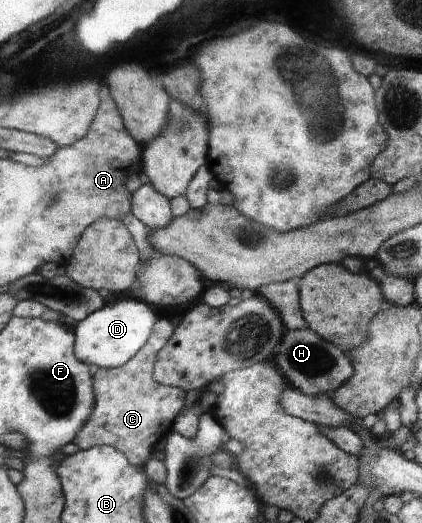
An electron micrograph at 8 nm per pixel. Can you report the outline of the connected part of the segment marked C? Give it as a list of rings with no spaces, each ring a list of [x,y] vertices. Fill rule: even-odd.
[[[162,318],[153,327],[149,341],[124,366],[95,369],[93,413],[73,440],[79,450],[88,450],[98,445],[115,447],[134,467],[142,467],[150,459],[154,445],[158,445],[158,441],[162,441],[168,433],[174,432],[174,417],[185,407],[186,392],[178,387],[156,383],[153,367],[158,351],[166,345],[175,329],[170,320]]]

